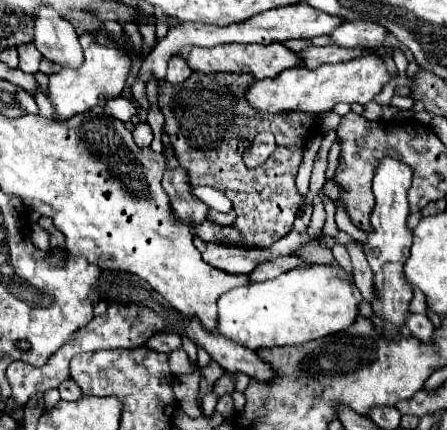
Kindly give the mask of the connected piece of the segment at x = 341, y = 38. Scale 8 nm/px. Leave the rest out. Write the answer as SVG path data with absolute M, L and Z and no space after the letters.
M343 21L331 35L333 45L345 49L373 49L381 47L385 29L371 21Z

